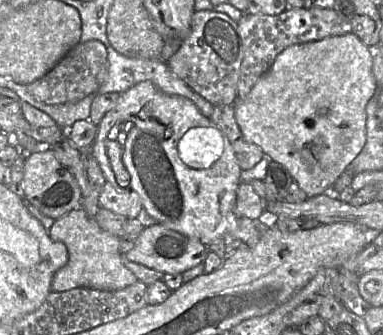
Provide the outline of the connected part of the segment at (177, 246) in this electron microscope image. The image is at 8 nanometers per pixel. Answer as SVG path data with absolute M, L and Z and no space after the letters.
M162 224L146 227L136 238L134 247L126 253L127 258L147 268L164 274L183 274L185 271L204 262L208 247L197 239L191 239Z

